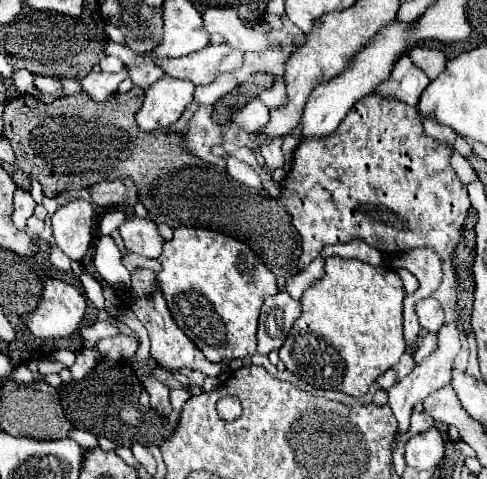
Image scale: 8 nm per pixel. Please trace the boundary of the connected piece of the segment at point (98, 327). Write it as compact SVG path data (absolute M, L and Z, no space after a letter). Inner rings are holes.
M97 321L93 325L87 325L87 327L81 327L79 329L79 335L81 335L81 341L83 341L83 347L87 349L95 349L97 341L109 337L109 335L117 335L117 329L107 323L107 321Z

